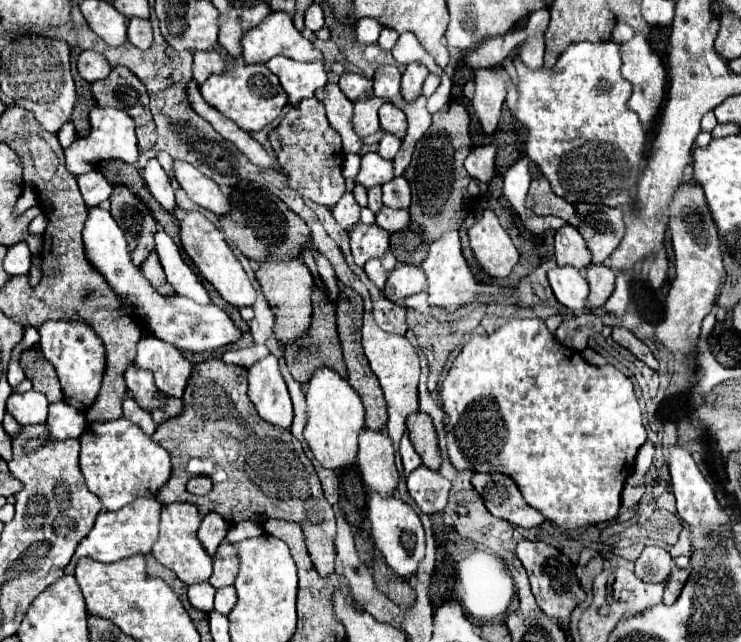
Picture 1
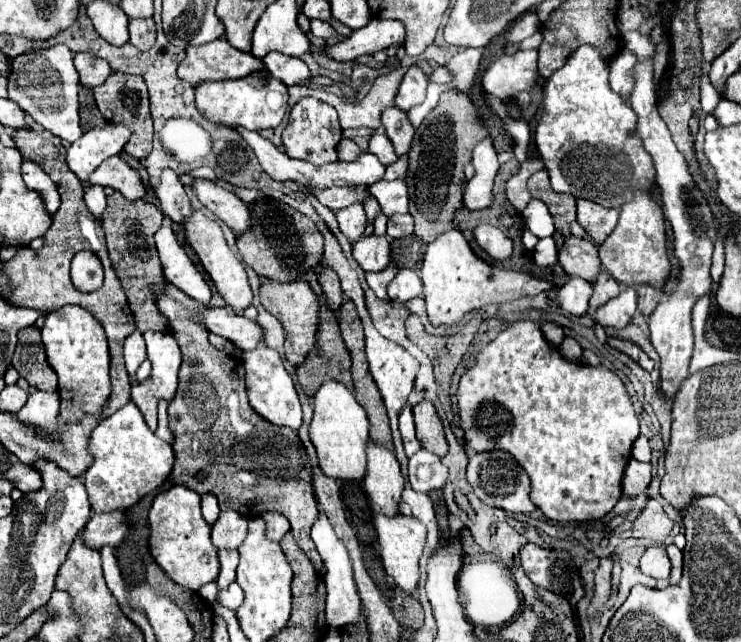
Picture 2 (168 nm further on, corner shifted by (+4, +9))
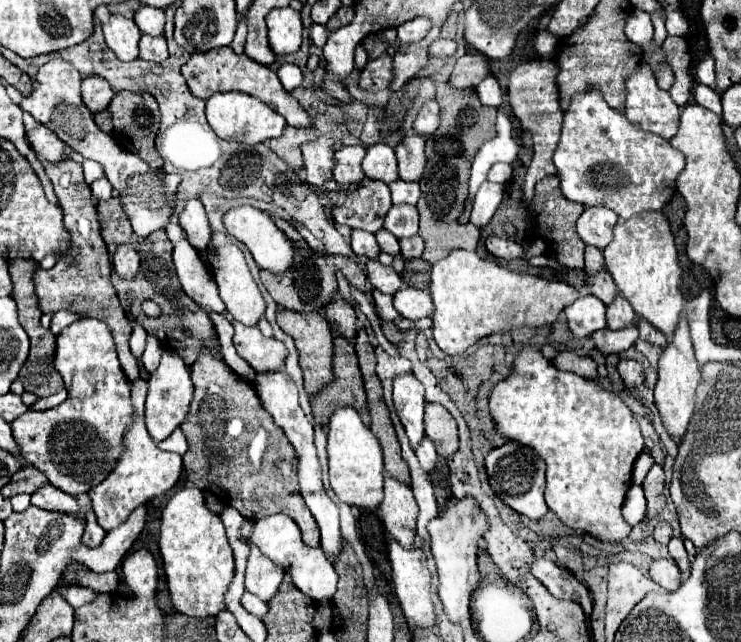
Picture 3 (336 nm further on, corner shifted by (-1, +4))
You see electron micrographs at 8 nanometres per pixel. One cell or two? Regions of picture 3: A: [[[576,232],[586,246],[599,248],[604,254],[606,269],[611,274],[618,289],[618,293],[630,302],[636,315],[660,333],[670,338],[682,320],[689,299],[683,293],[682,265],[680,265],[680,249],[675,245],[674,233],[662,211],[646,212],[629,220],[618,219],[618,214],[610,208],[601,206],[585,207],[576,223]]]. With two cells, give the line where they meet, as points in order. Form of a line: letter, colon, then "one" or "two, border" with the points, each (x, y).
A: two, border (618, 219), (613, 227), (612, 237), (602, 251)

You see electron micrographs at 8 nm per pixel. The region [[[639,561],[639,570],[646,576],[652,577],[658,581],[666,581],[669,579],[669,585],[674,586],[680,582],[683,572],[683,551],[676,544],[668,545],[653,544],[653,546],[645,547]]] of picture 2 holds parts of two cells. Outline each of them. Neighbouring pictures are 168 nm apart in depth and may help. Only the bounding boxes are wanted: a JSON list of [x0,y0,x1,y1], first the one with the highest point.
[[639,544,671,581],[666,544,683,586]]

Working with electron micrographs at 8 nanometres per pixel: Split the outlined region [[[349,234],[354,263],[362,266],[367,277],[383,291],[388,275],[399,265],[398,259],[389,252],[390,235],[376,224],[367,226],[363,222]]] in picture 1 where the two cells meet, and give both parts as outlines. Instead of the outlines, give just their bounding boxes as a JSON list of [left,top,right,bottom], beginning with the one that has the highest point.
[[349,222,390,267],[363,251,399,291]]

